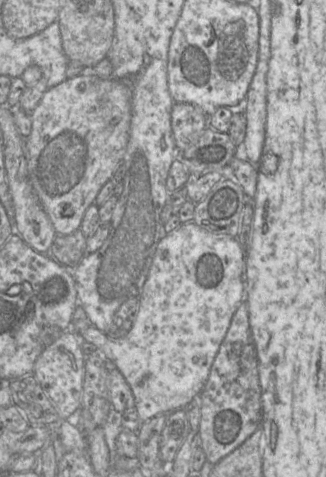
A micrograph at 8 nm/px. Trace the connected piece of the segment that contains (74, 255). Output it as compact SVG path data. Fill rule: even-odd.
M81 229L68 235L56 234L49 255L60 264L74 269L86 253L87 238Z

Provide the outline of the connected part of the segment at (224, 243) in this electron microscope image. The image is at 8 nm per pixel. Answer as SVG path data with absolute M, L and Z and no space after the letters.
M194 222L181 223L178 228L166 233L157 245L147 279L139 297L138 314L130 331L122 338L112 339L106 333L90 325L79 335L80 340L92 343L111 366L116 367L122 373L132 390L135 398L135 409L142 422L158 415L167 415L172 411L185 409L195 397L200 396L210 375L220 345L231 324L232 317L238 306L244 301L244 255L244 249L236 237L213 234Z

